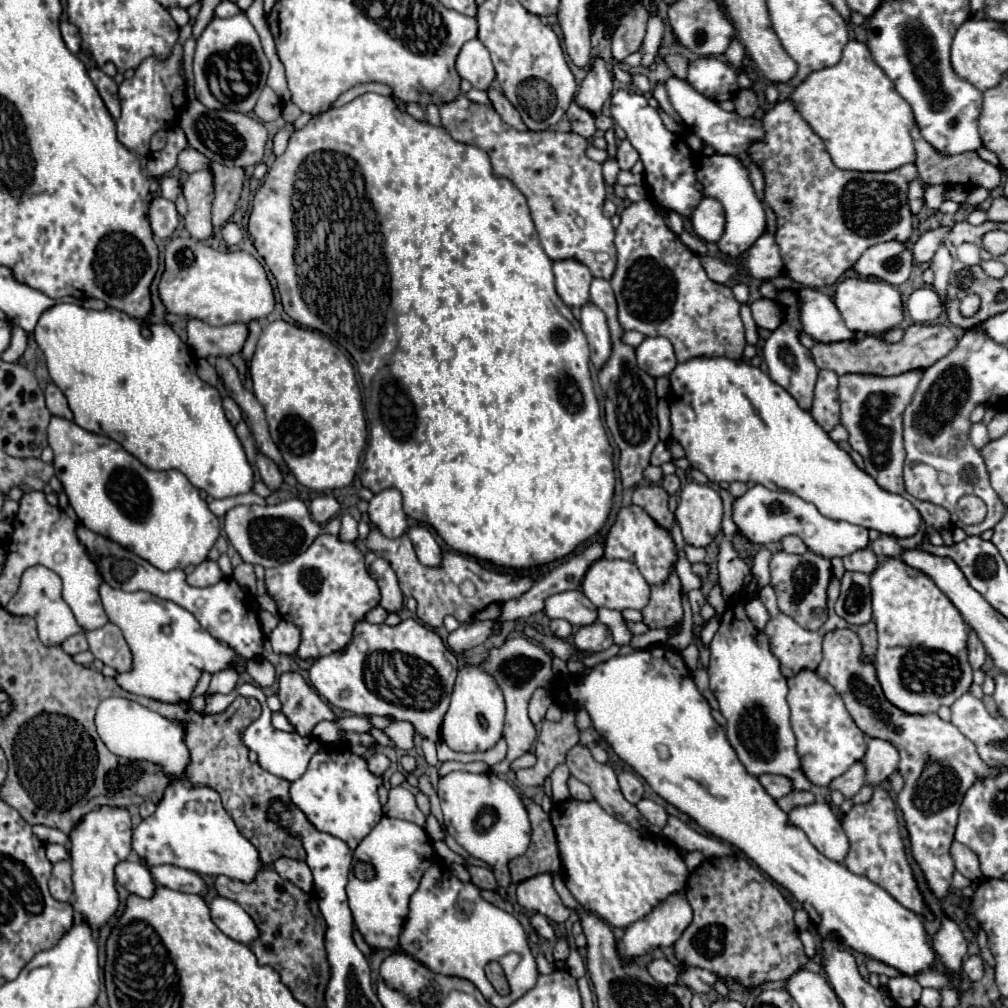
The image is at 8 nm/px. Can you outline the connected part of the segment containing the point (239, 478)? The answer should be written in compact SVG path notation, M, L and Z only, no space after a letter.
M56 304L40 316L34 338L46 356L52 382L64 392L80 428L120 442L126 452L152 470L180 470L192 486L212 498L252 492L254 470L232 424L224 416L218 390L198 378L188 346L168 324L152 324L150 332L150 338L144 338L142 324L116 308L98 312L78 304Z

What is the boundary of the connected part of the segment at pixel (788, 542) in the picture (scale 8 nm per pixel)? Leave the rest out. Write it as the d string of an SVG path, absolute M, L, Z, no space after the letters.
M784 536L780 542L782 542L784 552L788 552L788 554L804 554L808 550L806 544L798 536Z

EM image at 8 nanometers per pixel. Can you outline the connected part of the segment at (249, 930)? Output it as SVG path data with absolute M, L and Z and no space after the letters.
M218 896L208 904L208 908L210 908L212 922L232 940L250 944L258 936L254 920L234 900Z

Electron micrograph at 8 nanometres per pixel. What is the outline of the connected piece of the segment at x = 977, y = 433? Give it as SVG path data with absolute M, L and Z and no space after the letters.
M978 422L978 424L972 424L972 432L970 432L970 440L974 444L976 450L982 450L984 444L990 442L988 438L988 430L986 430L986 424L984 422Z

